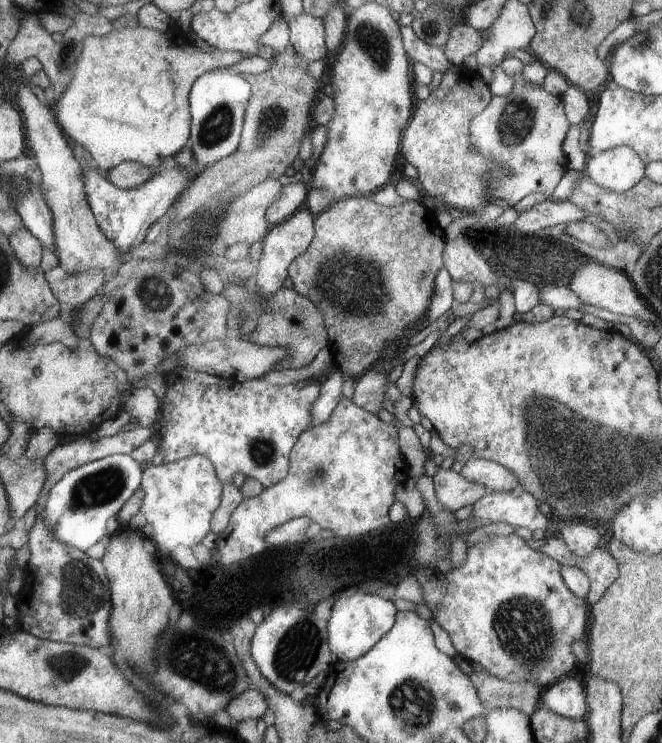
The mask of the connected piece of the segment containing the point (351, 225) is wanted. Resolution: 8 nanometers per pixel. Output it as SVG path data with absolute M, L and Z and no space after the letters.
M359 196L359 198L345 198L345 200L339 200L339 202L333 202L329 208L325 208L315 220L313 220L313 226L315 226L315 238L309 246L309 250L299 256L291 266L289 266L289 280L293 284L293 290L297 294L301 294L303 298L309 298L325 316L325 326L327 326L327 334L329 334L329 350L331 350L331 358L333 358L333 364L337 370L341 370L343 374L351 376L353 380L359 380L375 362L379 362L385 354L385 346L395 342L397 338L395 336L401 336L403 330L409 326L409 324L415 324L417 320L421 320L423 314L427 314L429 306L431 306L431 300L433 300L433 294L435 294L435 274L443 268L443 250L445 250L445 234L443 230L437 226L437 218L435 218L435 212L433 210L427 210L423 208L419 202L405 202L403 206L379 206L371 200L371 196Z

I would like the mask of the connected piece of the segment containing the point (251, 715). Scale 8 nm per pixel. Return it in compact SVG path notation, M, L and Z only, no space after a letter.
M245 690L241 696L237 696L235 700L229 702L229 706L225 708L225 712L235 718L237 722L245 722L245 720L269 720L269 706L265 696L259 690Z

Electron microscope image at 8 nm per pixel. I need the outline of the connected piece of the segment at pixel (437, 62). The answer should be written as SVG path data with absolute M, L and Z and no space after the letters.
M403 26L401 36L403 36L403 46L407 48L407 56L411 56L413 62L419 62L419 64L427 66L431 72L439 72L439 74L445 74L453 68L451 60L443 52L443 48L435 48L435 46L429 46L427 42L423 42L413 32L411 26Z

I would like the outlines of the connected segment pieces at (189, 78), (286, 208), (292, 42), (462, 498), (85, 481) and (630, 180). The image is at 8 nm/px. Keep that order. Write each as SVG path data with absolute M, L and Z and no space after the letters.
M121 28L121 30L111 30L111 34L107 34L105 38L97 38L97 36L87 36L85 42L83 42L83 52L77 60L77 70L75 70L75 76L71 80L71 84L67 86L67 90L59 96L59 112L57 112L57 124L61 128L61 132L65 134L65 138L69 142L77 142L79 146L83 146L91 158L95 160L97 164L97 170L101 172L109 172L113 170L115 166L123 164L123 162L137 162L137 164L143 164L143 166L149 166L153 170L157 170L157 166L163 162L163 158L171 158L175 154L179 154L185 146L187 146L187 140L189 140L189 134L191 134L191 114L189 114L189 92L191 92L191 86L193 82L197 82L197 78L201 78L203 74L207 72L213 72L215 68L219 70L225 70L227 66L233 66L235 62L241 62L245 60L247 56L243 56L241 52L219 52L219 50L209 50L209 52L203 52L201 48L193 48L189 46L189 40L187 36L181 32L173 32L171 36L165 36L165 32L155 32L151 28Z
M293 182L289 186L283 186L279 198L265 212L265 220L267 220L269 228L275 228L277 224L291 218L295 214L295 210L301 204L305 204L307 194L309 194L309 186L303 182Z
M301 14L289 24L289 46L305 60L321 60L325 56L325 24L319 18Z
M439 470L433 476L435 484L435 498L443 506L443 510L449 510L455 514L455 510L475 504L479 498L485 496L485 486L467 482L459 472L453 470Z
M113 454L71 470L47 494L43 508L45 524L53 528L61 542L85 552L105 536L107 520L115 518L121 506L139 488L139 478L143 478L139 466L133 456Z
M629 146L587 156L583 174L611 192L627 192L645 178L645 162Z

